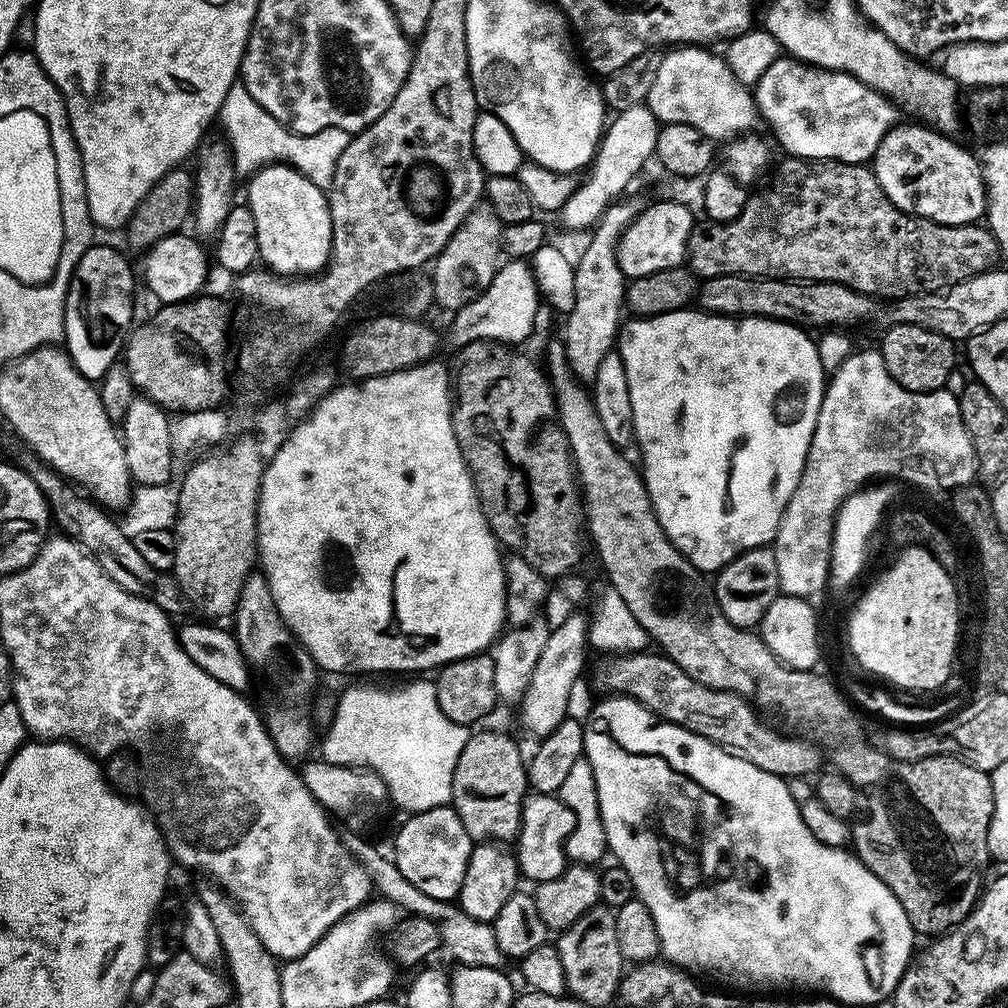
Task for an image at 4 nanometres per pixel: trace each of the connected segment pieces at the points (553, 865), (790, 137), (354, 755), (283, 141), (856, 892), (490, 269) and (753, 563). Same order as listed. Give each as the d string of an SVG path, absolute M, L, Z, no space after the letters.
M529 791L522 806L520 832L514 841L514 855L521 877L525 881L532 880L531 882L541 884L563 874L566 867L566 838L573 830L574 810L570 810L570 806L560 801L559 795Z
M787 54L770 62L766 74L754 85L756 108L763 123L772 127L776 140L785 148L789 157L797 160L839 160L841 164L867 165L875 156L882 138L898 123L897 105L878 90L866 86L848 72L829 72L827 69L809 66L802 60Z
M416 678L405 688L371 688L356 684L336 700L328 733L323 733L323 759L331 764L363 766L380 775L388 786L391 803L415 814L443 808L452 799L454 766L470 732L442 712L431 679Z
M237 82L230 86L226 98L220 107L218 124L224 127L223 135L232 150L232 161L241 177L251 177L252 173L268 164L291 164L303 176L310 178L314 186L322 189L332 187L334 170L338 166L338 158L342 158L342 150L346 150L349 133L338 128L324 129L320 133L303 136L294 133L282 122L272 117L250 96L246 86Z
M619 694L609 695L608 700L600 700L592 708L592 713L589 714L588 720L583 721L584 726L584 754L583 759L590 762L590 766L594 770L594 782L598 790L598 804L600 813L602 814L602 826L606 830L606 838L608 839L608 852L613 856L615 863L622 865L626 870L626 874L630 874L630 878L634 878L634 886L636 887L636 896L644 903L646 910L650 910L650 915L654 918L654 926L658 926L658 938L660 939L660 950L663 959L667 963L683 968L689 974L695 974L697 977L705 978L709 976L712 980L717 980L720 984L729 984L729 989L744 990L740 988L761 988L761 993L764 994L823 994L825 997L840 1001L841 1005L848 1004L880 1004L889 999L892 993L896 991L896 984L904 977L904 972L908 969L909 964L914 959L914 949L917 947L918 934L912 928L910 918L906 918L906 910L902 910L902 902L898 902L898 898L894 898L894 894L890 890L890 886L886 886L886 882L882 882L876 875L860 861L860 857L853 854L851 851L843 848L831 848L822 842L818 842L818 838L814 838L814 834L810 834L810 830L806 830L806 822L802 822L802 814L800 813L800 804L798 800L792 797L792 792L788 789L789 781L783 776L775 776L766 770L758 770L758 766L754 766L750 762L746 762L742 758L738 758L728 749L715 744L713 740L702 738L698 734L694 734L690 730L686 730L677 724L671 724L668 720L662 720L659 716L654 715L646 706L642 706L637 700L631 700L629 696L621 696Z
M486 202L477 204L474 210L454 230L450 242L436 255L432 268L432 284L430 291L433 301L448 311L455 312L462 306L474 302L474 298L481 296L490 286L496 269L501 267L502 249L500 239L504 233L504 225L501 224L498 214Z
M775 547L747 548L737 554L725 568L715 573L714 591L721 614L735 628L755 629L766 610L770 610L770 602L781 595Z

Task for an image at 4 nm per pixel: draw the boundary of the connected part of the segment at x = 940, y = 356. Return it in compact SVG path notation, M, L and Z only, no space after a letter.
M892 324L878 350L886 362L886 370L900 385L911 392L939 392L952 376L956 364L953 341L934 330L913 324Z

